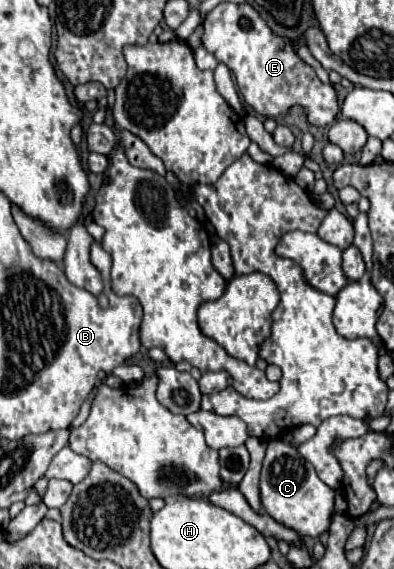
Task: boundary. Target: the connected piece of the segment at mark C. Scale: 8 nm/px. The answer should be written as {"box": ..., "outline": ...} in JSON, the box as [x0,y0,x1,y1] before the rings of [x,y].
{"box":[259,440,335,538],"outline":[[[283,440],[269,442],[259,488],[263,510],[277,522],[283,522],[283,526],[291,526],[291,530],[295,530],[297,534],[319,538],[327,532],[327,526],[331,526],[335,492],[319,480],[315,468],[291,444],[285,444]]]}

